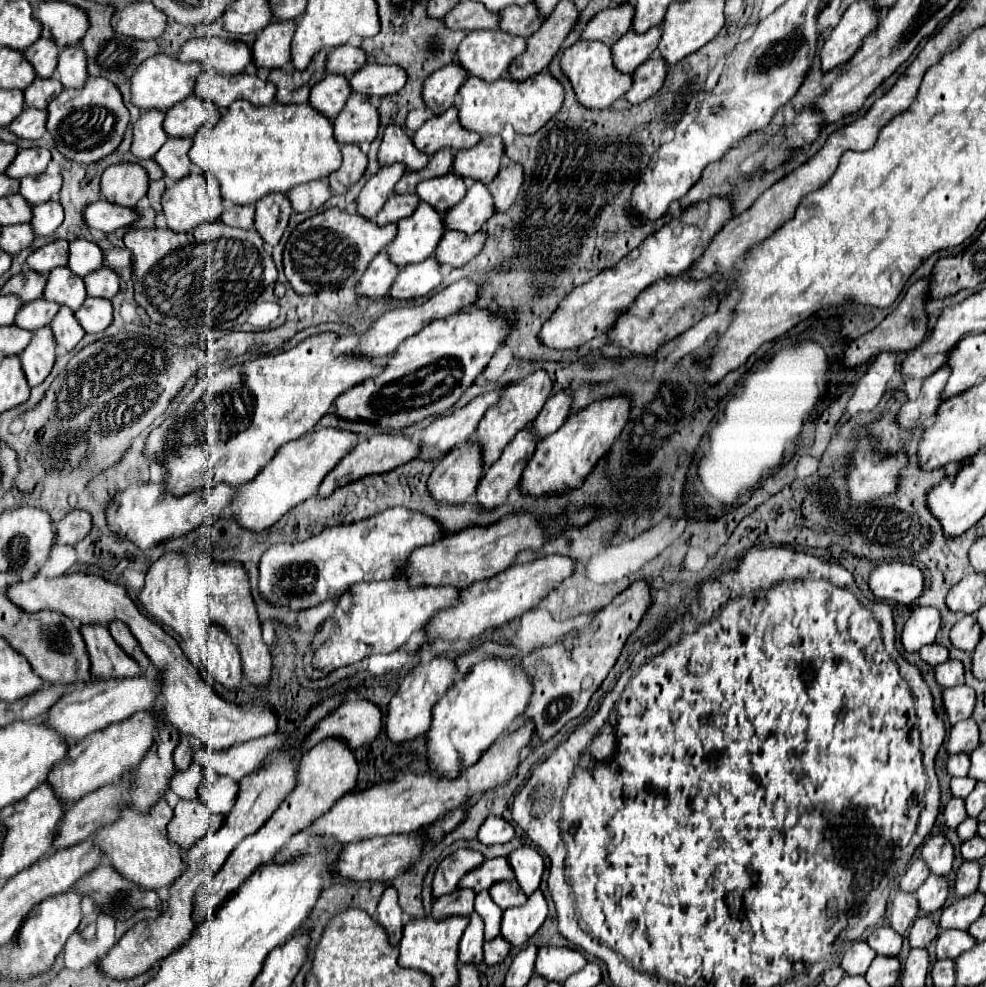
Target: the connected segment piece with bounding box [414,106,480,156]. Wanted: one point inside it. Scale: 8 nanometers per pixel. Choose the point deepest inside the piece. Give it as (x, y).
(443, 131)

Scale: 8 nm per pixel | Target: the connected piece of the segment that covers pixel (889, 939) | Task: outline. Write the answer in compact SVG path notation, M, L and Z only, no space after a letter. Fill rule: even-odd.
M882 926L882 928L876 928L868 934L868 944L876 950L876 954L882 954L882 956L896 956L902 948L902 942L904 942L904 936L894 932L890 926Z

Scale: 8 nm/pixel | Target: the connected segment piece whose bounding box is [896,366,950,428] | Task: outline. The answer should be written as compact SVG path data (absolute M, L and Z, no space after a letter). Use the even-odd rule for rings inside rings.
M942 366L936 370L936 374L928 376L922 384L920 396L910 402L904 404L896 416L898 424L902 428L916 428L920 424L926 424L930 418L936 416L938 406L942 404L942 390L946 386L950 378L950 366Z

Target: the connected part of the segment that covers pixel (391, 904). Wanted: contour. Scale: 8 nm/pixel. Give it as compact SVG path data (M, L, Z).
M388 886L384 890L384 894L378 902L378 924L388 930L392 944L398 946L398 942L402 938L404 922L402 922L402 910L398 904L398 892L392 886Z

